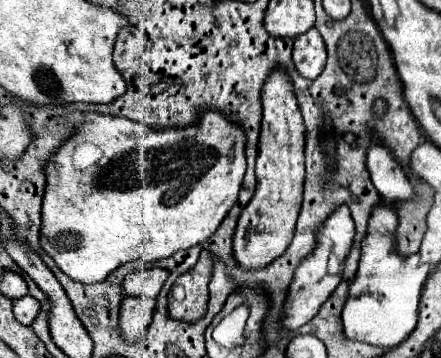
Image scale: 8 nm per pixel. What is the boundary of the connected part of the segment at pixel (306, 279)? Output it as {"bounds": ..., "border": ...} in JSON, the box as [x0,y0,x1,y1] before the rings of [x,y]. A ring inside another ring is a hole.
{"bounds":[282,206,354,330],"border":[[[338,206],[334,210],[334,214],[324,222],[324,226],[318,230],[316,234],[316,240],[318,240],[318,246],[316,250],[300,262],[298,270],[296,270],[296,276],[294,276],[294,282],[290,286],[290,292],[288,292],[288,300],[286,300],[286,308],[284,308],[284,320],[282,320],[282,326],[284,328],[290,328],[290,330],[296,330],[300,328],[302,324],[310,322],[316,312],[320,310],[320,306],[330,298],[330,294],[336,290],[336,286],[340,284],[342,280],[342,272],[344,272],[344,260],[346,256],[350,254],[350,248],[352,248],[352,242],[354,242],[354,220],[350,216],[350,210],[348,206]]]}

